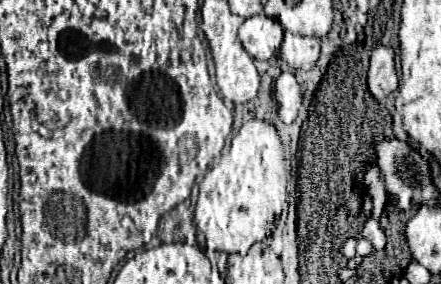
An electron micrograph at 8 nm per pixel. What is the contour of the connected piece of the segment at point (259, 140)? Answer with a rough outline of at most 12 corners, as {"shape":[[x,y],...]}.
{"shape":[[248,120],[200,184],[210,250],[246,254],[286,200],[272,124]]}

